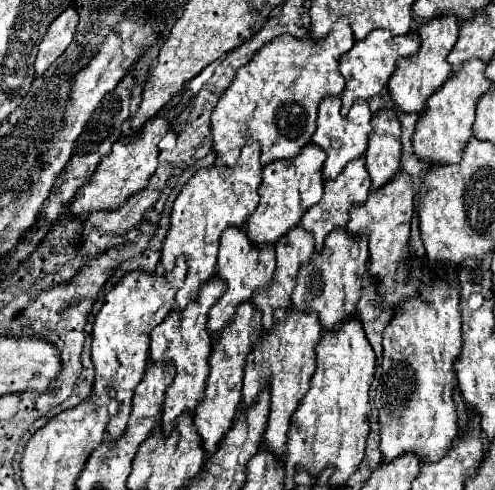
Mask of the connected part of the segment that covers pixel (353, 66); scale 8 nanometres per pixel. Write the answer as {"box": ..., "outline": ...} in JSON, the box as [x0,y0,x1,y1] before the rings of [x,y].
{"box":[340,29,420,117],"outline":[[[378,29],[378,31],[370,33],[364,41],[356,41],[354,47],[340,59],[340,73],[346,79],[346,87],[340,95],[342,115],[344,117],[348,115],[348,111],[354,105],[356,99],[368,101],[374,95],[378,95],[388,85],[388,79],[396,71],[398,59],[408,59],[408,57],[416,55],[418,49],[420,49],[420,39],[418,37],[408,37],[408,35],[394,37],[390,31],[384,31],[384,29]]]}

